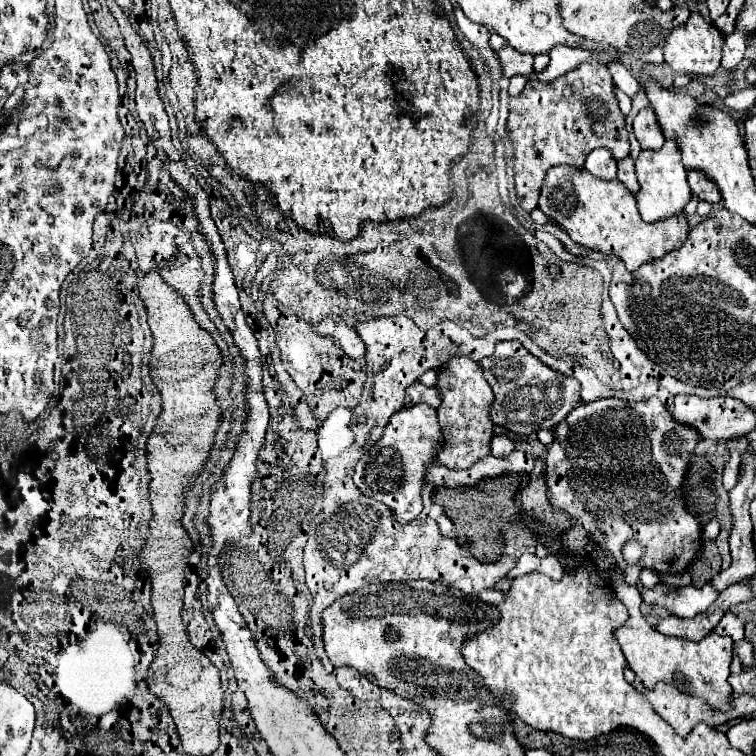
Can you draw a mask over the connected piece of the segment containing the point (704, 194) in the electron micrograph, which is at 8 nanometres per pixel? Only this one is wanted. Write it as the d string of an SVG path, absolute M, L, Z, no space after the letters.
M689 170L687 174L687 182L691 186L691 192L705 202L721 202L721 192L717 192L717 184L713 184L713 180L709 180L703 172L693 172Z

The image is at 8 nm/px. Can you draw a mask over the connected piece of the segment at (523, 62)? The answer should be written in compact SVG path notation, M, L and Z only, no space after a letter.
M505 46L497 52L499 60L501 60L501 66L503 66L503 72L505 72L505 78L513 78L513 76L531 76L533 74L533 56L529 54L521 54L517 52L515 48L511 46Z

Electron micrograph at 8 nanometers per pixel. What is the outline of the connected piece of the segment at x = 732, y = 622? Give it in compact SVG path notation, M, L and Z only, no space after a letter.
M725 612L725 616L719 620L717 628L713 630L715 634L725 634L725 636L731 636L735 642L739 642L743 638L743 626L745 622L739 620L735 614L731 612Z

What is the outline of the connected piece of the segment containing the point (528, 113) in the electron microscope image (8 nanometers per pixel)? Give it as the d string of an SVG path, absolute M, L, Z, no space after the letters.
M597 50L597 60L583 62L551 82L531 78L521 96L509 100L507 130L515 146L515 190L519 204L527 212L537 208L543 176L551 166L569 164L583 168L585 158L595 148L611 150L617 162L629 156L623 114L617 106L613 80L607 72L609 60L617 60L613 50Z

